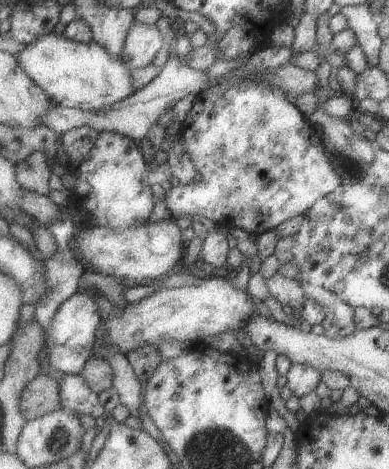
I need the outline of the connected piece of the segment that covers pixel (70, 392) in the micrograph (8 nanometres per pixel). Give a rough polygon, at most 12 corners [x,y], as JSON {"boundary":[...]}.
{"boundary":[[81,374],[59,380],[63,407],[76,414],[106,416]]}

